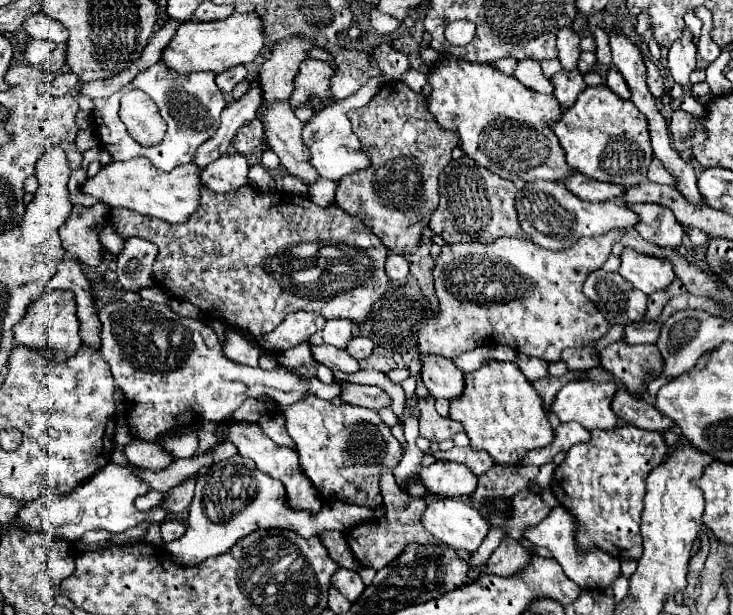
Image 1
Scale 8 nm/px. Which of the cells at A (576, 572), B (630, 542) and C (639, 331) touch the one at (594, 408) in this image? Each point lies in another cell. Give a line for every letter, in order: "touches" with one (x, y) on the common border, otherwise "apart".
A: apart
B: touches (605, 429)
C: apart

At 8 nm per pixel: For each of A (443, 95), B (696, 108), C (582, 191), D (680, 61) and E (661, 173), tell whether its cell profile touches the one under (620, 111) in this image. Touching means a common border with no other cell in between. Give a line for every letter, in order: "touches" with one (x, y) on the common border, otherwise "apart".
A: touches (559, 142)
B: apart
C: touches (596, 179)
D: apart
E: touches (648, 167)

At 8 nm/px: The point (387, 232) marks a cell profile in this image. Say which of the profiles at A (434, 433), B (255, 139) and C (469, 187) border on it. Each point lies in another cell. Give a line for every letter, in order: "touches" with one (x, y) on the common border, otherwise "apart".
A: apart
B: apart
C: touches (438, 192)

